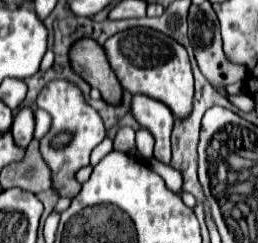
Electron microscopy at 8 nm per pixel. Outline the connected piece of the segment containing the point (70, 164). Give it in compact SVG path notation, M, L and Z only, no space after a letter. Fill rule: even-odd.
M52 80L38 96L36 100L36 106L38 108L44 108L50 116L52 116L52 126L50 126L50 132L40 140L40 154L44 158L44 162L48 164L50 172L52 172L52 188L56 190L58 196L66 196L66 198L74 198L78 192L80 192L80 182L76 182L74 174L82 168L82 166L88 166L90 162L90 152L94 146L98 146L104 136L106 136L106 128L104 128L104 122L102 118L98 116L98 112L94 108L88 106L88 102L84 100L82 92L70 84L68 80ZM58 132L72 132L74 134L74 140L62 148L62 150L54 150L50 148L50 140L54 134Z

